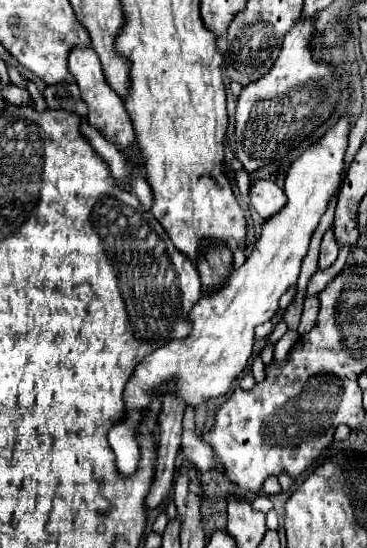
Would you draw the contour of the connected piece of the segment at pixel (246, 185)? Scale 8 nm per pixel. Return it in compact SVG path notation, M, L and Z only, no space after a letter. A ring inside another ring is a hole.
M234 170L235 174L235 183L238 187L238 190L241 194L248 195L250 191L250 176L246 171L236 171Z

